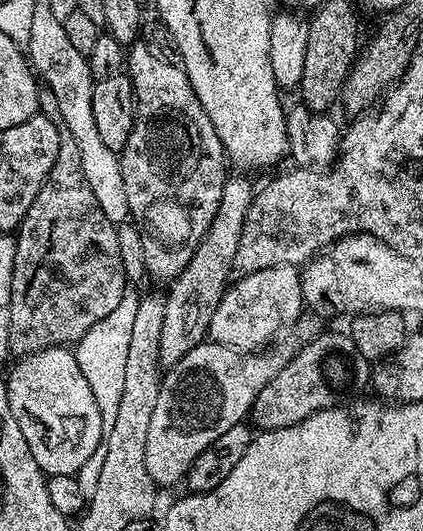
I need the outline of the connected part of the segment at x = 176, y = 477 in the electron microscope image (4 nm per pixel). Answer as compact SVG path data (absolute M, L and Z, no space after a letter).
M207 339L162 374L157 407L153 407L153 419L149 419L149 435L145 439L145 467L156 486L175 485L178 481L180 484L189 467L193 467L193 459L213 439L225 435L229 427L240 424L250 414L261 387L287 364L286 352L279 349L267 352L230 349Z

